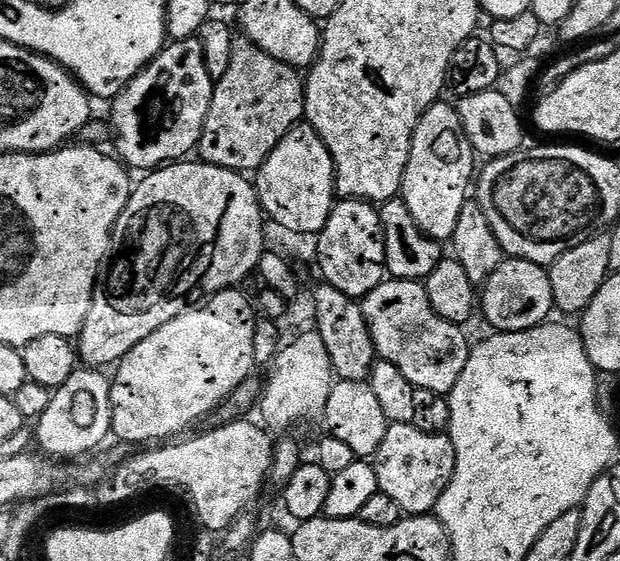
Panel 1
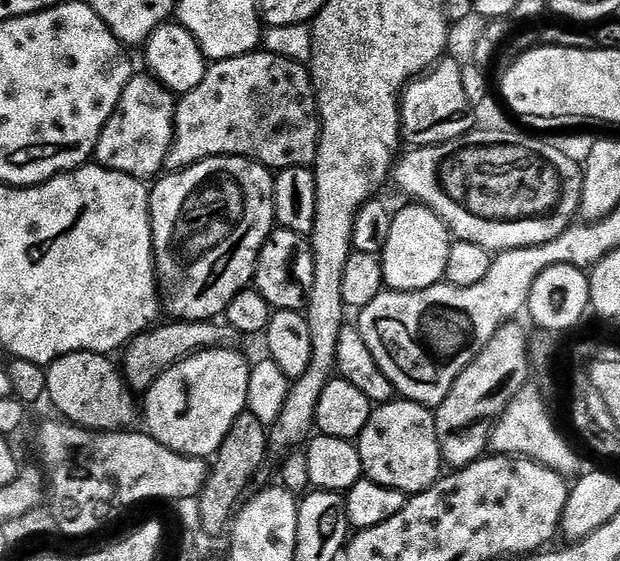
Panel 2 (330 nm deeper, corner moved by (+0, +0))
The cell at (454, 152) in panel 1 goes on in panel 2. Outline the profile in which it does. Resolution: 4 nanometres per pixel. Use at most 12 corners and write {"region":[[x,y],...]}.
{"region":[[415,202],[392,217],[384,287],[444,280],[454,237]]}

